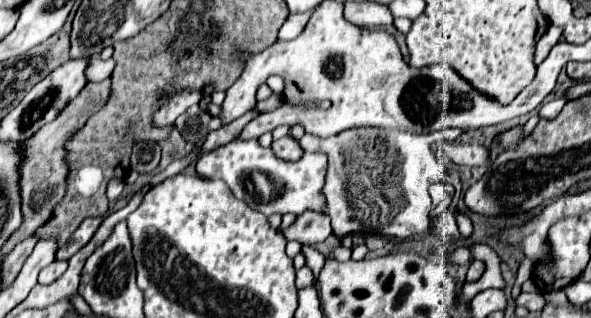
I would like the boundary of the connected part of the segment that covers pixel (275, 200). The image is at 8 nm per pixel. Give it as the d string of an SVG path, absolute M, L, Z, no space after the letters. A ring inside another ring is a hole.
M233 139L231 143L223 145L223 147L217 147L209 153L203 153L197 159L197 173L201 177L223 179L237 199L245 201L249 207L255 207L263 215L273 215L273 213L301 215L309 209L317 211L317 213L323 213L323 209L327 205L327 199L323 195L327 167L329 167L329 161L327 161L325 153L309 153L307 151L307 153L303 153L301 159L287 161L287 159L277 157L271 147L263 147L259 143L259 139ZM253 171L265 173L267 179L273 181L277 195L269 195L267 199L261 197L259 189L251 181Z

